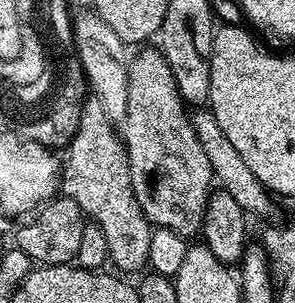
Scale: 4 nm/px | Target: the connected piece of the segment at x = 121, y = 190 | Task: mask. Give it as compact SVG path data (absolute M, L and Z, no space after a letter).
M84 111L77 134L65 149L67 161L64 159L61 164L61 192L81 206L84 217L99 225L108 243L110 263L115 263L120 273L135 272L138 268L148 267L149 238L153 226L145 218L137 202L137 194L133 194L127 149L120 133L111 128L114 128L112 121L101 111Z

